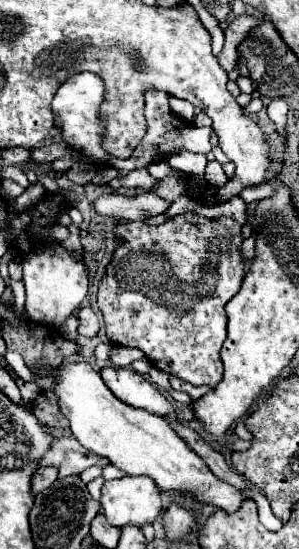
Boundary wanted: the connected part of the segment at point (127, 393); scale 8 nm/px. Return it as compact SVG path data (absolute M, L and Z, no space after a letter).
M104 367L100 369L100 377L118 399L132 407L146 409L156 415L168 415L174 411L166 397L148 379L144 379L140 373L132 369Z

